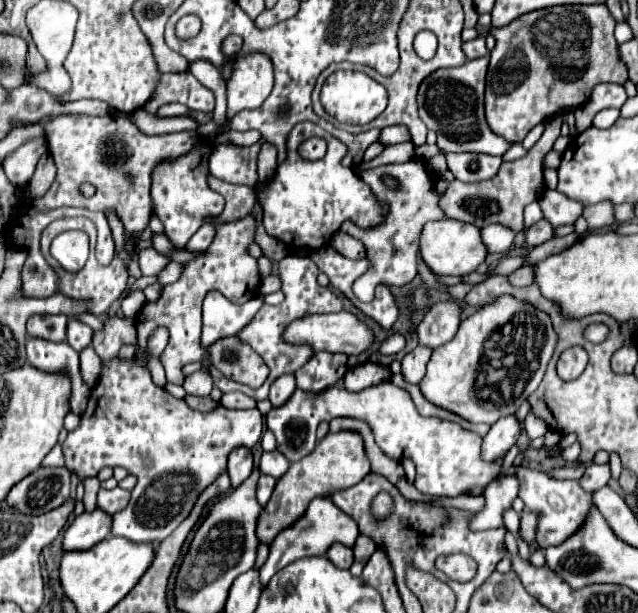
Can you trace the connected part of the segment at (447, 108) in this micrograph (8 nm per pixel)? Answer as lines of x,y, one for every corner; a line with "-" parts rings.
489,55
466,60
456,68
440,68
432,72
418,90
420,118
428,130
436,132
436,146
442,154
448,152
482,152
502,156
510,144
492,134
484,118
484,86
489,66

